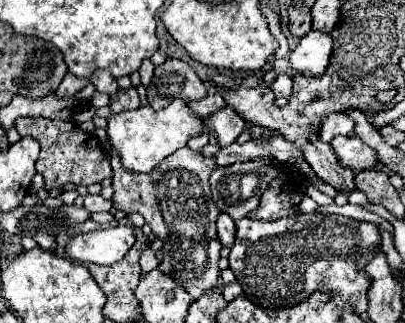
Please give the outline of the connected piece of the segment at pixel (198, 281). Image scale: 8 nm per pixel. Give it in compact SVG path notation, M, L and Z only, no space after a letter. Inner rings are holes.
M183 147L183 149L175 151L165 163L161 163L161 167L157 167L157 171L145 175L145 173L125 171L125 167L121 165L119 153L113 151L111 167L113 167L113 189L115 189L115 195L111 199L113 207L123 213L131 213L131 211L141 213L145 217L145 223L151 227L153 235L163 241L163 261L161 261L159 269L165 275L169 275L171 279L175 279L193 297L193 301L199 299L201 295L205 295L207 291L213 291L219 281L219 265L217 263L221 259L221 255L219 255L221 241L215 231L215 221L221 211L213 203L213 195L211 195L211 187L209 187L209 177L217 169L215 159L207 159L201 153L191 151L189 147Z

